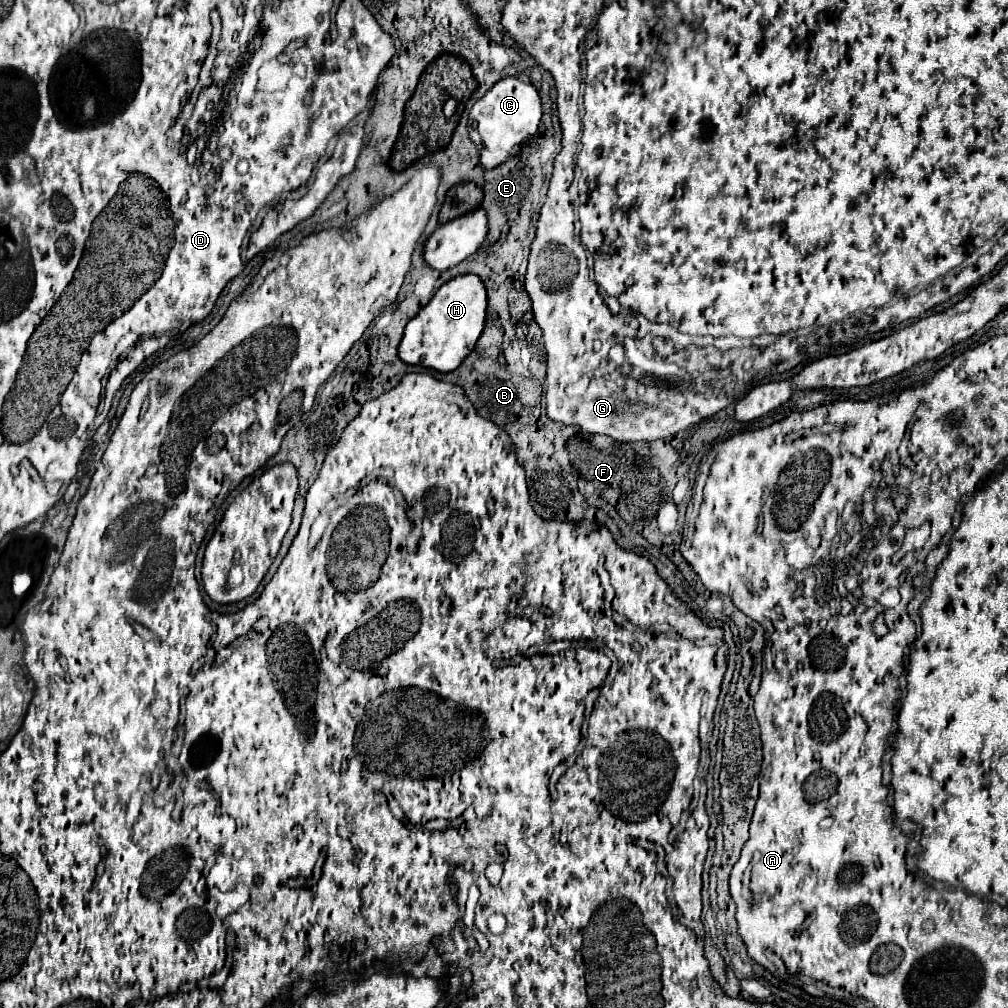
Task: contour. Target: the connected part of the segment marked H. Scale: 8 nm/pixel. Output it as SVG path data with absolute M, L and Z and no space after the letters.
M474 274L456 276L446 282L434 298L406 324L398 356L406 364L420 364L438 372L450 372L474 350L486 322L488 296L482 280Z

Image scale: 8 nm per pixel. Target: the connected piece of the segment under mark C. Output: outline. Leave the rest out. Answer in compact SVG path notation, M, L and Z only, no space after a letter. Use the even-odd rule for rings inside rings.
M504 78L496 82L484 98L480 98L470 110L468 134L480 152L482 168L496 168L512 156L512 148L526 144L538 130L542 118L542 104L536 88L530 82L518 78ZM476 122L476 130L474 130Z

